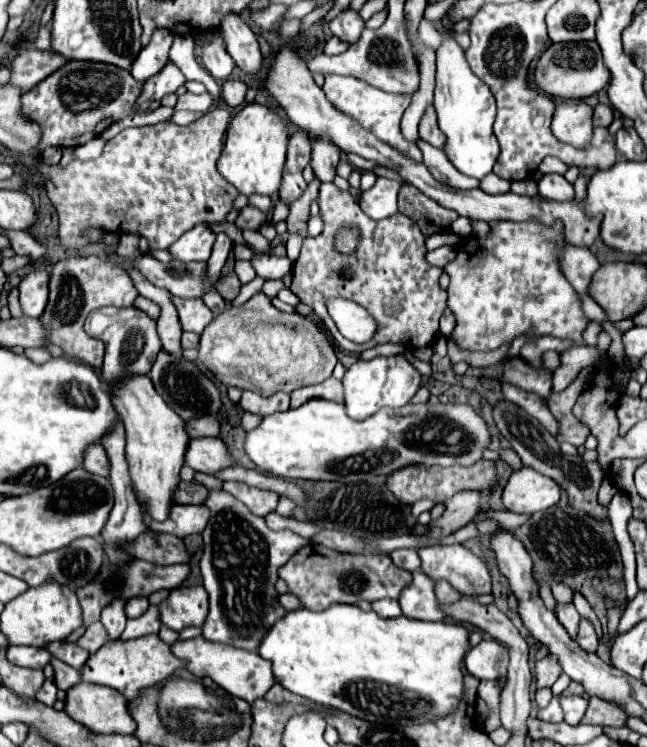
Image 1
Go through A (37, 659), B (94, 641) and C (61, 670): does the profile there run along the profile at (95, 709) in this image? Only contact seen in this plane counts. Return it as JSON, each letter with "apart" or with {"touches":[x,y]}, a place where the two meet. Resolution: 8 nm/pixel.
{"A":"apart","B":"apart","C":{"touches":[73,686]}}

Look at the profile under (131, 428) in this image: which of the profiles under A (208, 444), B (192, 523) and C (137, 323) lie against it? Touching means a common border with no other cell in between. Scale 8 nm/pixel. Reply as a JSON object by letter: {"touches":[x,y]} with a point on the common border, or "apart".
{"A":{"touches":[185,451]},"B":{"touches":[159,521]},"C":{"touches":[135,376]}}

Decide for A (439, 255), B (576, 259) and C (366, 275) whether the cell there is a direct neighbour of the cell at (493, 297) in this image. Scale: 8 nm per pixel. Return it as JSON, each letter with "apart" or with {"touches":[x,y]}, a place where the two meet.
{"A":{"touches":[451,260]},"B":{"touches":[562,272]},"C":{"touches":[447,298]}}

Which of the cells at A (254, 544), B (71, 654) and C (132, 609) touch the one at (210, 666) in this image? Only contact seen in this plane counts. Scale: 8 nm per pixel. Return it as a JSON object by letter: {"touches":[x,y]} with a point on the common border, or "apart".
{"A":{"touches":[228,644]},"B":"apart","C":"apart"}

